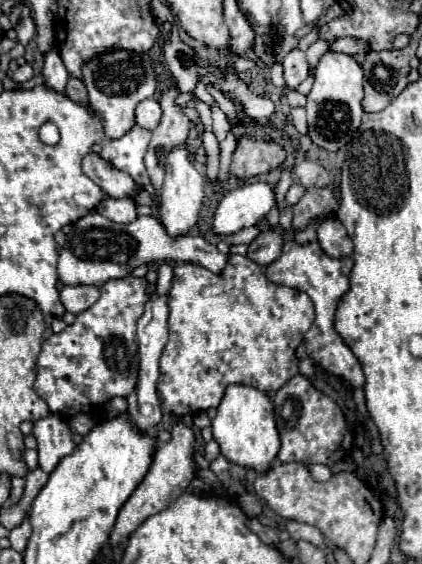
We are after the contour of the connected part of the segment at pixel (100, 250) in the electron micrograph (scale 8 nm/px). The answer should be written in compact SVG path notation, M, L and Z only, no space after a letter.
M89 213L87 217L73 223L67 235L67 243L59 253L57 275L63 285L97 285L101 287L109 279L127 277L135 267L153 261L175 261L175 263L195 263L213 273L221 273L227 255L219 253L217 247L205 241L201 235L183 235L171 239L163 225L155 217L139 217L129 225L113 223L99 213Z

